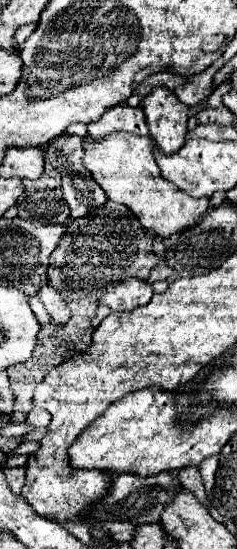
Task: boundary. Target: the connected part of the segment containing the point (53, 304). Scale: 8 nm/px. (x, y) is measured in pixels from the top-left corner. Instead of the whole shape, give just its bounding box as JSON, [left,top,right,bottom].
[37,284,71,324]

